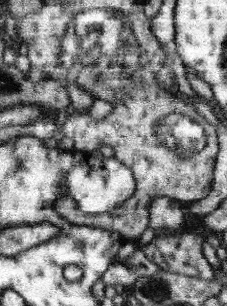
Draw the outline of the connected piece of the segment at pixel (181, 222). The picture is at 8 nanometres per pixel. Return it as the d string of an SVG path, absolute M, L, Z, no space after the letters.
M157 196L150 207L149 228L152 230L165 228L167 234L178 234L186 230L186 207L176 199Z

